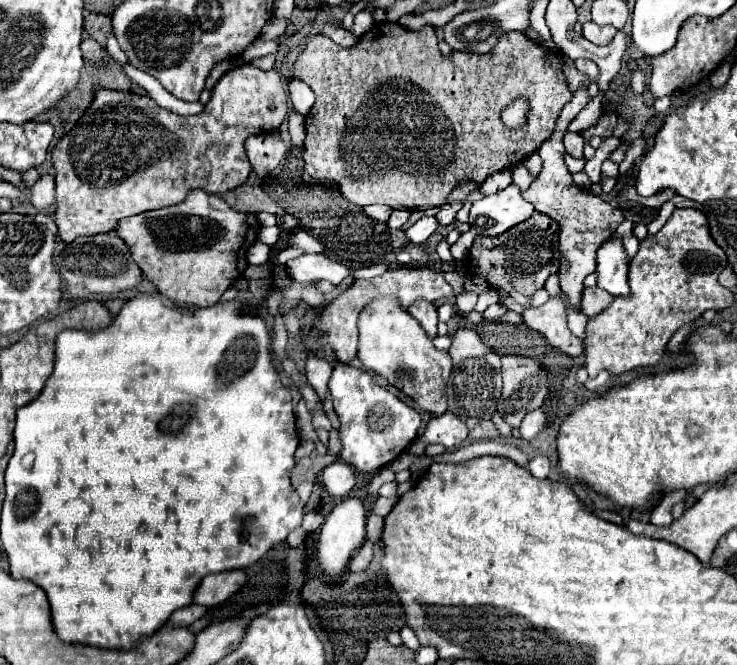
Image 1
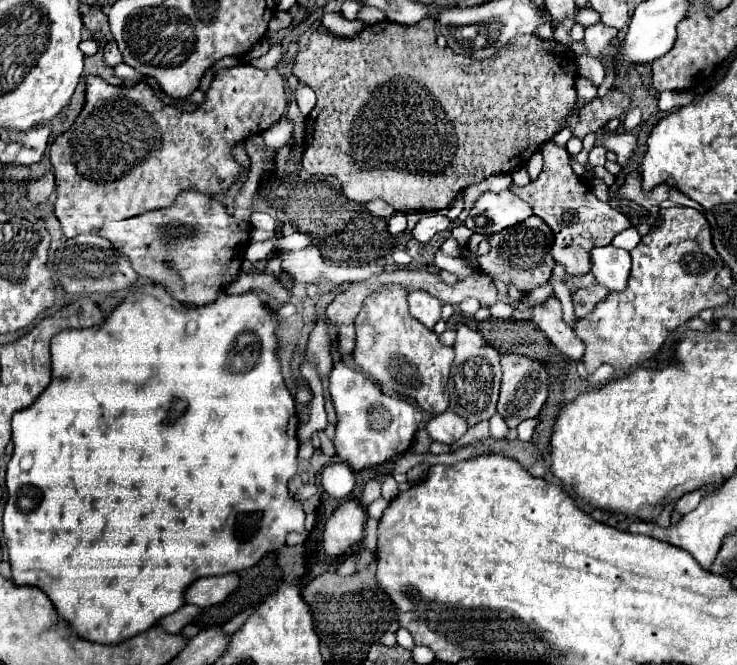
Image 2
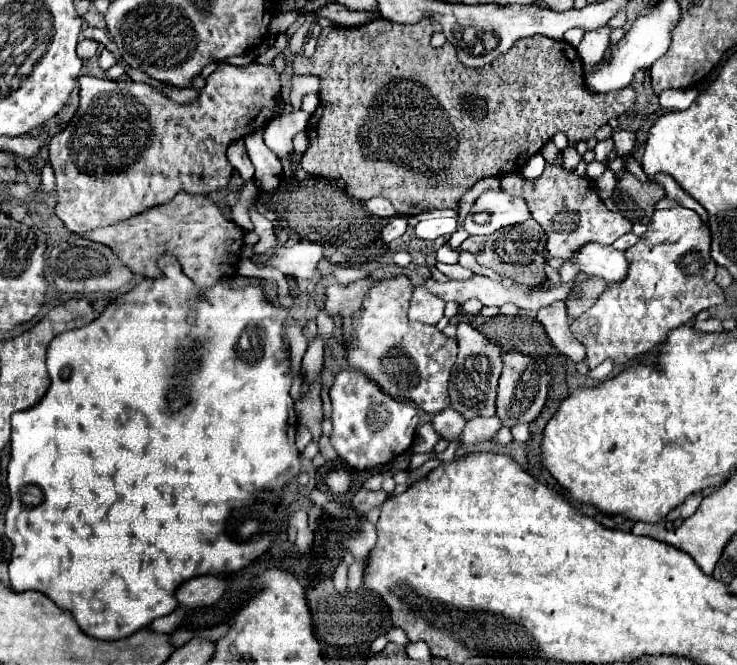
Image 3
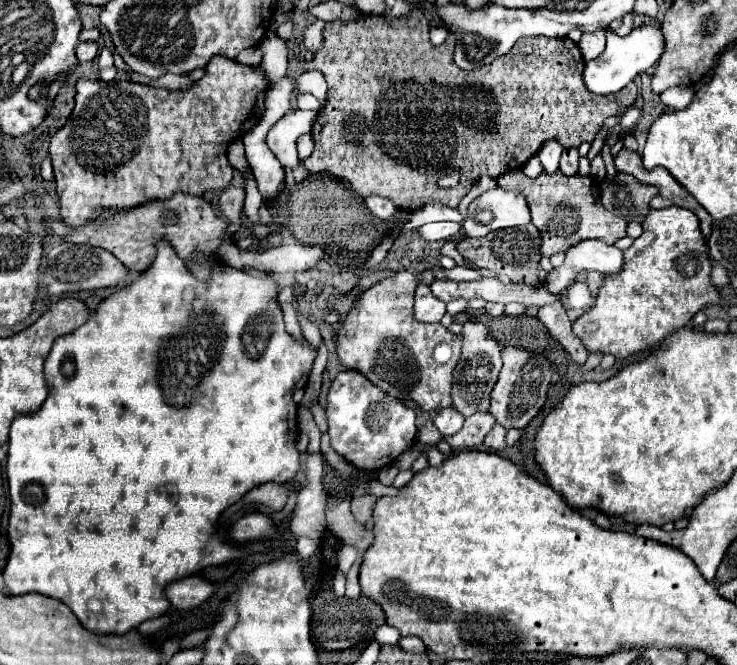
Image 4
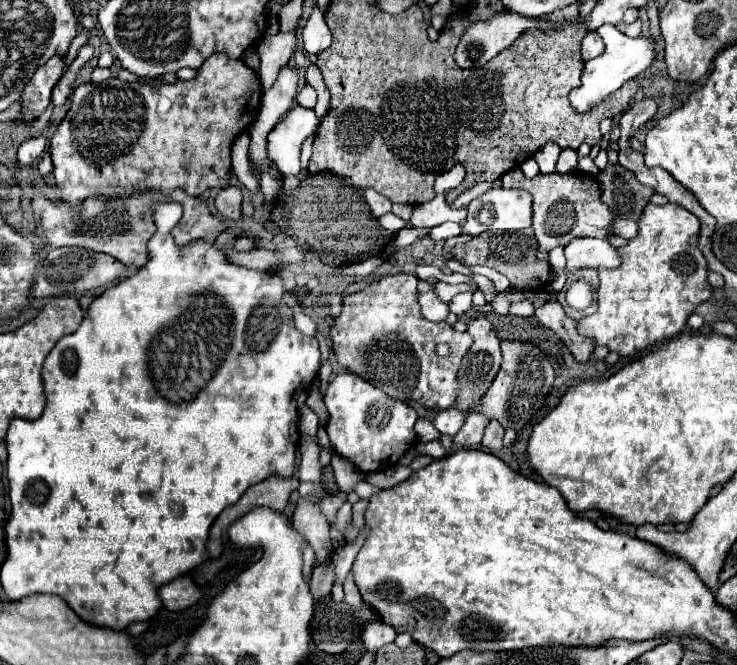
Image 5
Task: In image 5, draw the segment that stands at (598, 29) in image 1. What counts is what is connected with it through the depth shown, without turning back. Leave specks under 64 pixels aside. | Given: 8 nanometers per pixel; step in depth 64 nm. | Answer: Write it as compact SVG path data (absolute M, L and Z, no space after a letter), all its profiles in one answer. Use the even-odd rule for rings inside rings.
M588 32L582 40L582 60L592 60L596 56L600 56L604 52L604 44L602 38L596 32Z

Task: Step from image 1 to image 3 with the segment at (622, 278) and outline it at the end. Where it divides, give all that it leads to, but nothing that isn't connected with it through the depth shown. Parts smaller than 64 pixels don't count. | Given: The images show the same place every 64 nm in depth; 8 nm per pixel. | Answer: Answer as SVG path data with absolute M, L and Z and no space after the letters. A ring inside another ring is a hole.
M584 244L584 248L580 248L580 252L576 252L576 256L572 256L572 260L566 260L562 264L562 268L558 270L560 282L548 282L548 288L556 288L562 284L570 284L576 280L576 276L584 272L584 274L592 274L592 276L600 276L606 282L620 282L626 278L628 272L628 262L624 258L622 250L616 250L614 246L602 246L602 244Z

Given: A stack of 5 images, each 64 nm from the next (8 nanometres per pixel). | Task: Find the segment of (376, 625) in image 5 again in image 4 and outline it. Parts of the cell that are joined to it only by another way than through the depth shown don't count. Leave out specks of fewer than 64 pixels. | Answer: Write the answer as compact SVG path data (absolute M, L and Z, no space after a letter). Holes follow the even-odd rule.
M382 624L374 632L374 642L378 642L378 644L396 644L398 638L400 638L400 632L388 624Z

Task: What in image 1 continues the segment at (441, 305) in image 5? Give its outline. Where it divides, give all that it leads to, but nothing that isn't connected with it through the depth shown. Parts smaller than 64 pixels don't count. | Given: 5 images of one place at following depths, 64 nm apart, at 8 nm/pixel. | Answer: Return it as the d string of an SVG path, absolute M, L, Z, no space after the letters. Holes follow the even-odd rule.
M416 300L408 312L422 324L422 328L428 332L428 336L436 336L436 324L438 324L438 310L432 302L428 300Z

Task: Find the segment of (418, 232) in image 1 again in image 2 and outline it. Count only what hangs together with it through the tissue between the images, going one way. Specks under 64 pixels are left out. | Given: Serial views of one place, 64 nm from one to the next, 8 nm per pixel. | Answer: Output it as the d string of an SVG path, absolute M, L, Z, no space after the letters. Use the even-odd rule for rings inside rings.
M432 214L432 216L424 216L416 228L412 230L414 238L420 240L420 242L428 242L434 234L438 232L448 232L452 230L452 220L444 214Z

